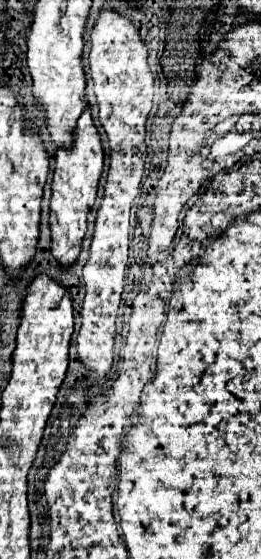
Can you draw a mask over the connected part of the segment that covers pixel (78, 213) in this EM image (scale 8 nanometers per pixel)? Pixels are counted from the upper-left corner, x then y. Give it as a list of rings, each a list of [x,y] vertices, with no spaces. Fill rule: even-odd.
[[[87,108],[81,114],[79,124],[75,128],[75,146],[71,150],[59,148],[55,152],[49,224],[51,224],[51,254],[55,256],[61,268],[73,266],[81,252],[81,242],[87,230],[87,214],[97,198],[101,172],[103,172],[103,148],[101,148],[99,132],[91,118],[91,110]]]

